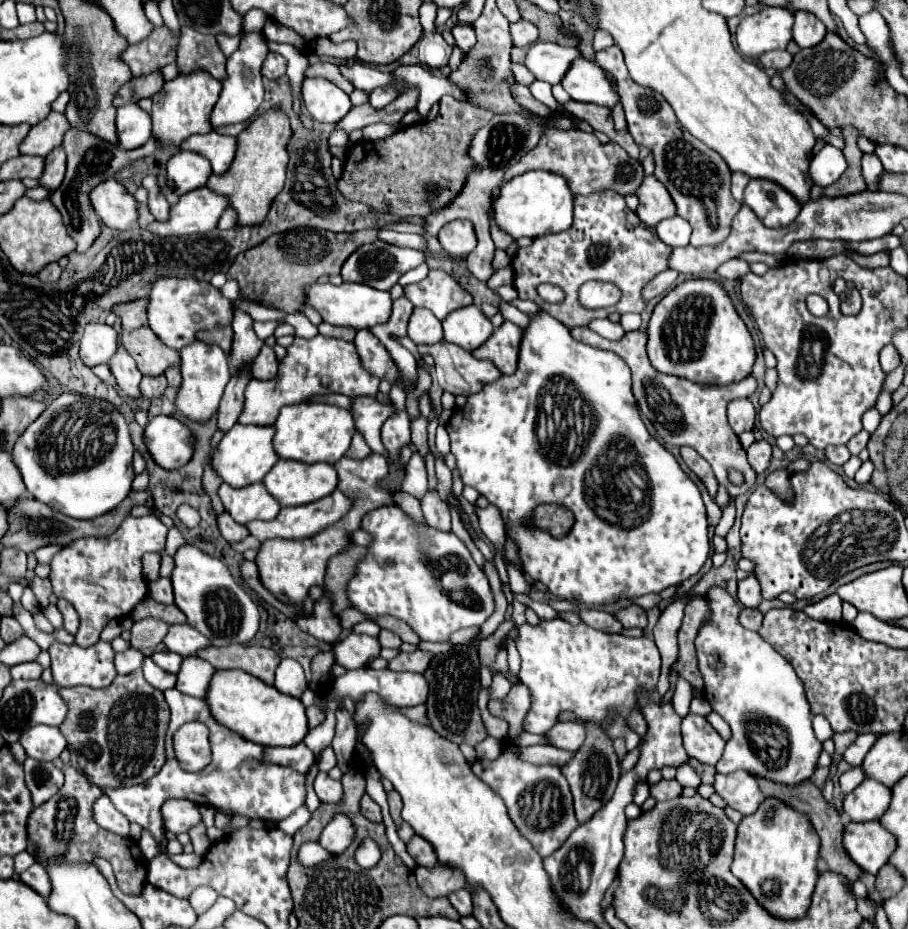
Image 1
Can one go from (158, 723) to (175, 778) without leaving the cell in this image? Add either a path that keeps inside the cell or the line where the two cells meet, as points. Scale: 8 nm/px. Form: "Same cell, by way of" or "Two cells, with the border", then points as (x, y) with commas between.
Two cells, with the border (136, 786), (145, 783), (148, 779), (152, 779), (158, 771), (161, 771), (166, 762), (165, 736), (169, 727), (171, 711), (166, 703), (163, 692)

